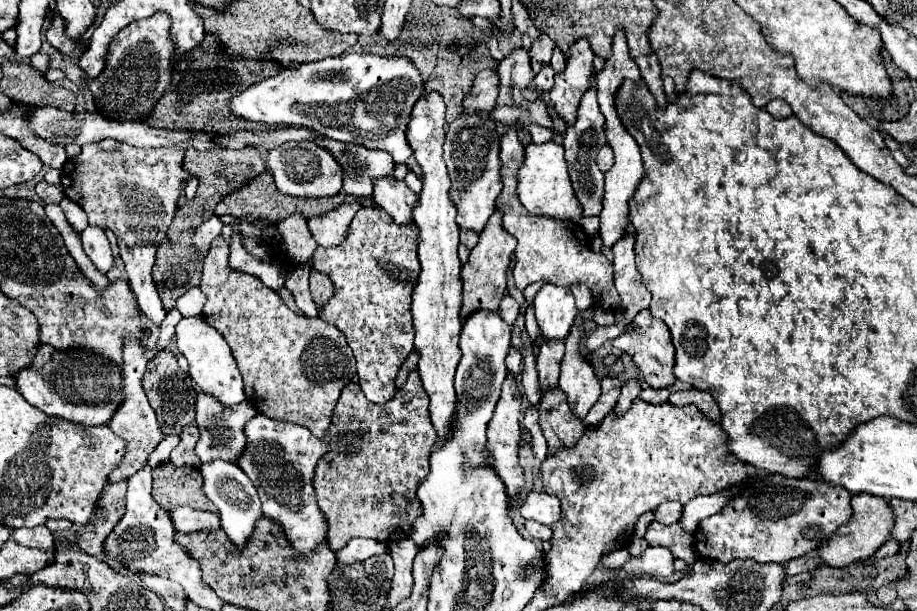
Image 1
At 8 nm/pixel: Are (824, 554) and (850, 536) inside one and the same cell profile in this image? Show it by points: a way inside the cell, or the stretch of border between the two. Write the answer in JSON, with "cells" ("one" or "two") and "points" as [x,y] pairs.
{"cells":"one","points":[[837,547]]}

